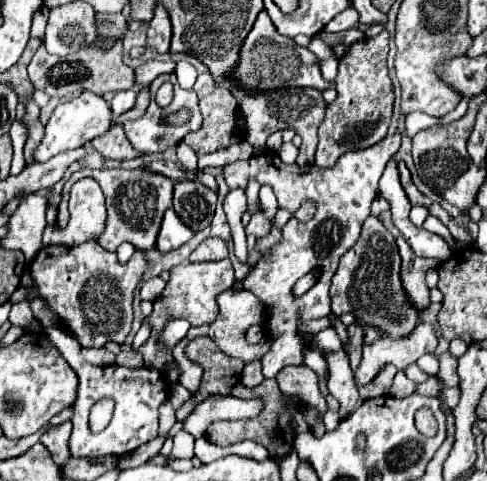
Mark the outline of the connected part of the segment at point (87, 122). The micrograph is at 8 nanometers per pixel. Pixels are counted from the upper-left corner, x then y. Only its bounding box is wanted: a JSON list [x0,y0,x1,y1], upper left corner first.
[34,91,112,161]

